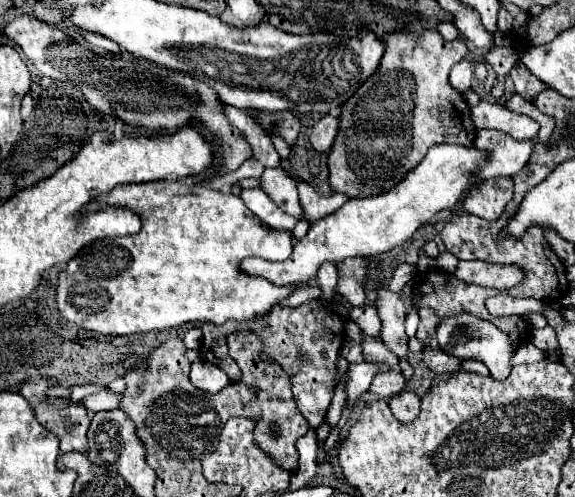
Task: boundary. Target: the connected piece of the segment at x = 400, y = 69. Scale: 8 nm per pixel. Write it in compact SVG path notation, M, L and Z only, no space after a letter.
M427 31L423 33L421 37L415 37L415 35L389 35L389 39L385 39L385 55L381 59L381 65L377 69L375 75L371 75L371 79L367 79L357 91L355 95L341 105L341 127L339 127L339 135L337 135L337 141L333 145L333 149L329 151L329 169L331 169L331 175L329 175L329 181L331 185L335 187L335 191L343 191L351 197L369 197L369 195L375 195L375 193L381 193L381 191L387 191L389 187L393 187L397 181L403 179L403 175L413 169L429 151L431 145L437 145L437 143L461 143L461 145L473 145L473 139L475 139L475 133L477 129L473 127L473 121L471 121L471 113L469 113L469 105L465 103L463 95L459 95L451 85L449 85L449 71L455 63L459 63L463 57L467 55L467 45L463 39L457 39L457 41L445 41L437 31Z

